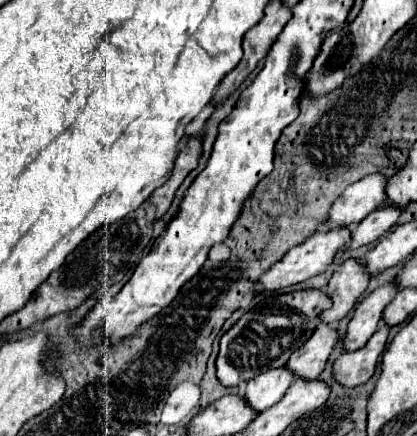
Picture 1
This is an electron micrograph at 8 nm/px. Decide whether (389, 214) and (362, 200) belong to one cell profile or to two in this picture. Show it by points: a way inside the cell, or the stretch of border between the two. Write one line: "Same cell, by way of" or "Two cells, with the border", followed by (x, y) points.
Two cells, with the border (349, 226), (363, 221), (364, 217), (367, 217), (372, 211), (383, 205)

